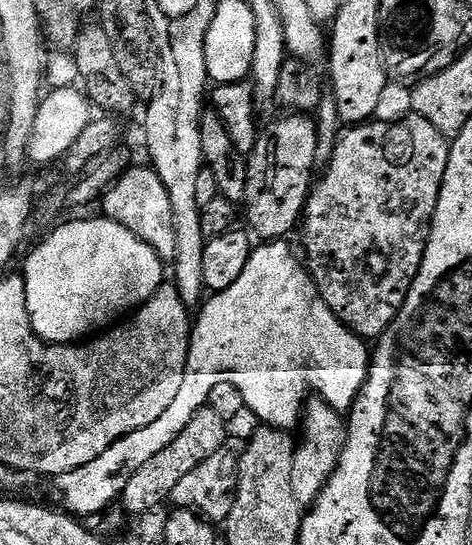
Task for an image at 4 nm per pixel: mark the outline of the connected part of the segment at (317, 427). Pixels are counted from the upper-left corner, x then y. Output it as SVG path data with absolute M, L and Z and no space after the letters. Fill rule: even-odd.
M307 400L304 406L304 416L300 422L302 441L300 437L292 459L292 491L296 494L298 505L313 506L314 501L324 491L328 479L336 471L342 449L346 445L347 428L343 414L334 409L329 401Z

